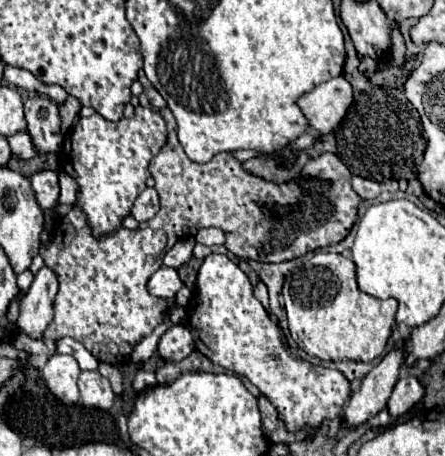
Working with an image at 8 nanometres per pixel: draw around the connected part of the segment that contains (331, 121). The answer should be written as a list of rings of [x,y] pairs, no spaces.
[[[345,77],[329,79],[317,85],[313,91],[299,97],[297,105],[309,119],[309,125],[319,133],[331,133],[345,117],[349,105],[353,103],[353,89]]]

